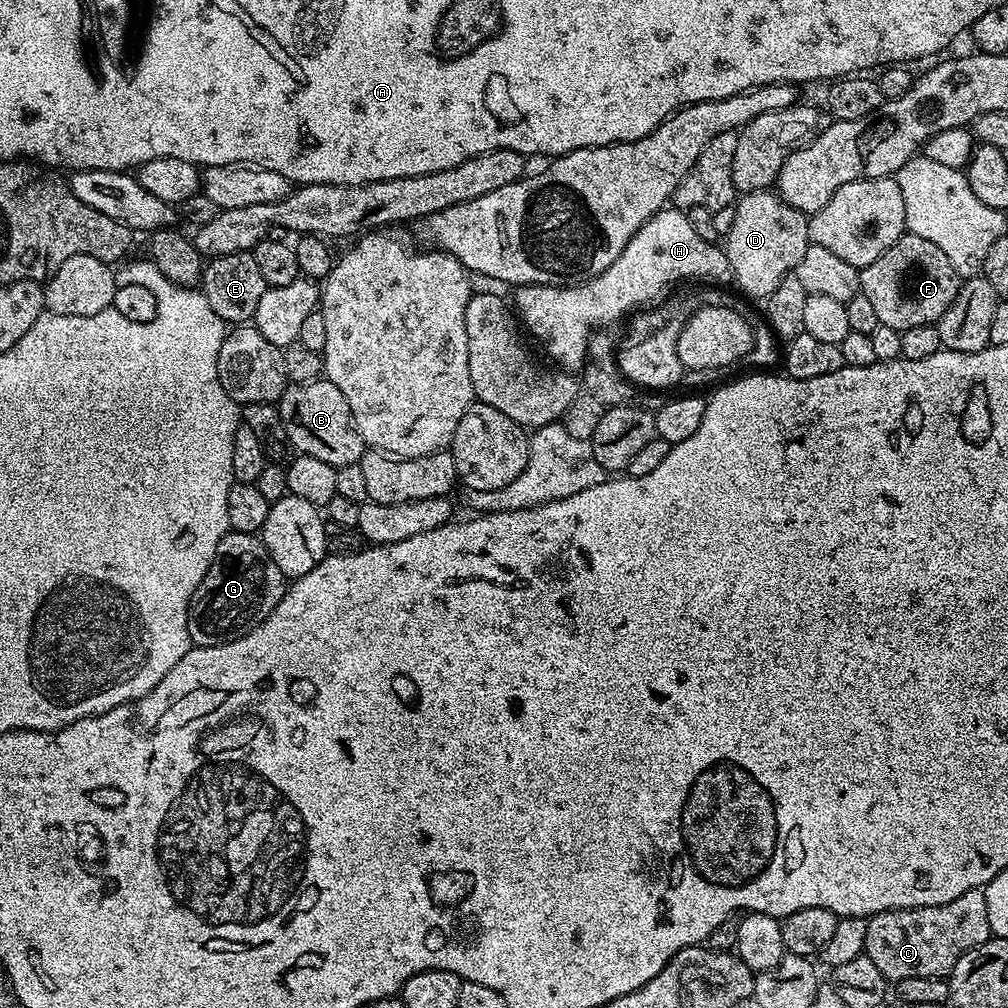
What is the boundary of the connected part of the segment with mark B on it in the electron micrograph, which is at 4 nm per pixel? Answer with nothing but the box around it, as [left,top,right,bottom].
[278,378,366,469]

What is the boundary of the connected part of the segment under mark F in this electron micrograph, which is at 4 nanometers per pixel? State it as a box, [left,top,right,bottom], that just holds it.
[860,234,961,333]

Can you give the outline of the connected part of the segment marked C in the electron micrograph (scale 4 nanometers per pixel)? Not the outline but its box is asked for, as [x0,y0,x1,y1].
[864,888,993,982]

